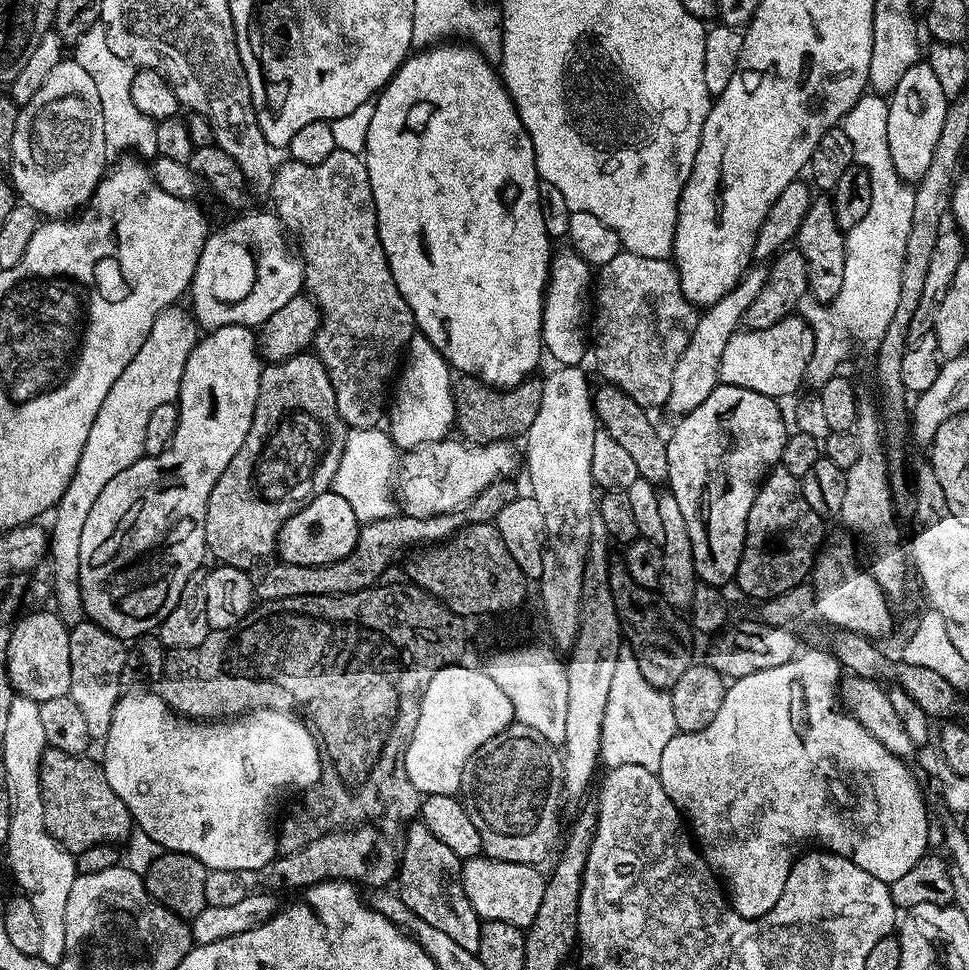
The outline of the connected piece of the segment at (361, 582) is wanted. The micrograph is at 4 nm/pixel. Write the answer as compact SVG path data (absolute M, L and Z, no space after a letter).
M512 478L496 480L477 494L463 510L448 512L443 516L419 520L407 514L397 514L385 520L376 520L372 524L363 525L358 534L358 542L351 554L346 559L333 564L298 566L276 562L273 568L265 570L261 580L255 581L255 599L267 602L295 596L341 596L347 592L362 592L365 589L371 589L381 579L379 576L391 566L396 552L402 551L403 548L408 548L411 544L431 546L447 540L455 532L460 531L465 524L487 524L495 521L502 506L506 506L511 500L518 499L522 494L522 488L519 488L515 482L516 480Z

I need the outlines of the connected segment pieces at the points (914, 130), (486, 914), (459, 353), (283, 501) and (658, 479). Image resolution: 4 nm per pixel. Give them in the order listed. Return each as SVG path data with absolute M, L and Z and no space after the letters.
M917 62L900 78L888 101L887 145L890 146L890 156L900 177L918 182L929 168L938 144L948 109L948 97L933 68L926 62Z
M483 854L479 856L470 857L463 861L460 870L460 881L466 890L466 898L470 898L470 906L474 906L474 910L480 915L481 921L497 920L498 922L510 922L510 926L518 926L522 929L528 929L534 922L534 918L538 915L538 908L542 906L542 896L544 894L544 886L546 883L545 873L540 873L541 869L534 864L523 864L522 862L502 862L498 858L490 858Z
M441 42L409 55L400 69L392 75L391 82L380 89L375 97L374 114L370 118L370 130L366 130L366 146L362 159L368 168L370 190L374 194L382 250L402 298L406 298L414 314L419 335L427 338L434 350L442 354L448 367L457 373L477 376L493 388L513 388L515 384L521 384L535 373L532 371L535 370L540 356L542 357L540 327L544 317L544 289L548 287L548 268L552 265L554 244L549 239L542 220L542 207L539 206L541 178L536 171L536 151L530 142L530 134L526 126L522 126L522 118L508 89L504 87L501 73L488 64L491 64L489 57L464 42Z
M306 351L294 358L265 363L260 369L258 402L254 406L250 434L246 434L246 442L242 442L238 454L234 454L230 466L222 470L222 478L218 478L214 490L210 490L210 502L206 506L206 546L211 559L213 556L220 564L252 570L259 560L273 555L276 539L287 520L319 492L331 489L347 437L348 428L338 414L330 374L319 356Z
M604 382L593 391L593 404L599 425L629 452L639 477L651 484L662 486L668 481L669 452L665 437L660 436L645 408L638 406L621 388Z

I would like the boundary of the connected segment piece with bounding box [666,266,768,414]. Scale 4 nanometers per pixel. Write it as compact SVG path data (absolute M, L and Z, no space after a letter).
M752 266L741 276L740 280L729 287L728 292L718 302L709 304L697 315L694 334L690 334L690 342L686 342L686 350L682 350L682 358L678 358L678 366L674 366L674 378L670 378L670 394L666 405L667 411L683 414L694 410L721 383L719 367L722 366L722 354L731 336L741 327L746 308L761 293L762 286L767 283L768 268Z

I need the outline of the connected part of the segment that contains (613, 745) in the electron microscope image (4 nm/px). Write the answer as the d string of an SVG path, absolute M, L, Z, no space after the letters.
M621 647L617 665L614 666L613 681L610 682L606 716L602 724L601 763L608 768L619 765L646 766L651 772L657 773L661 766L662 753L670 738L677 732L679 730L669 691L657 688L649 680L631 647Z

